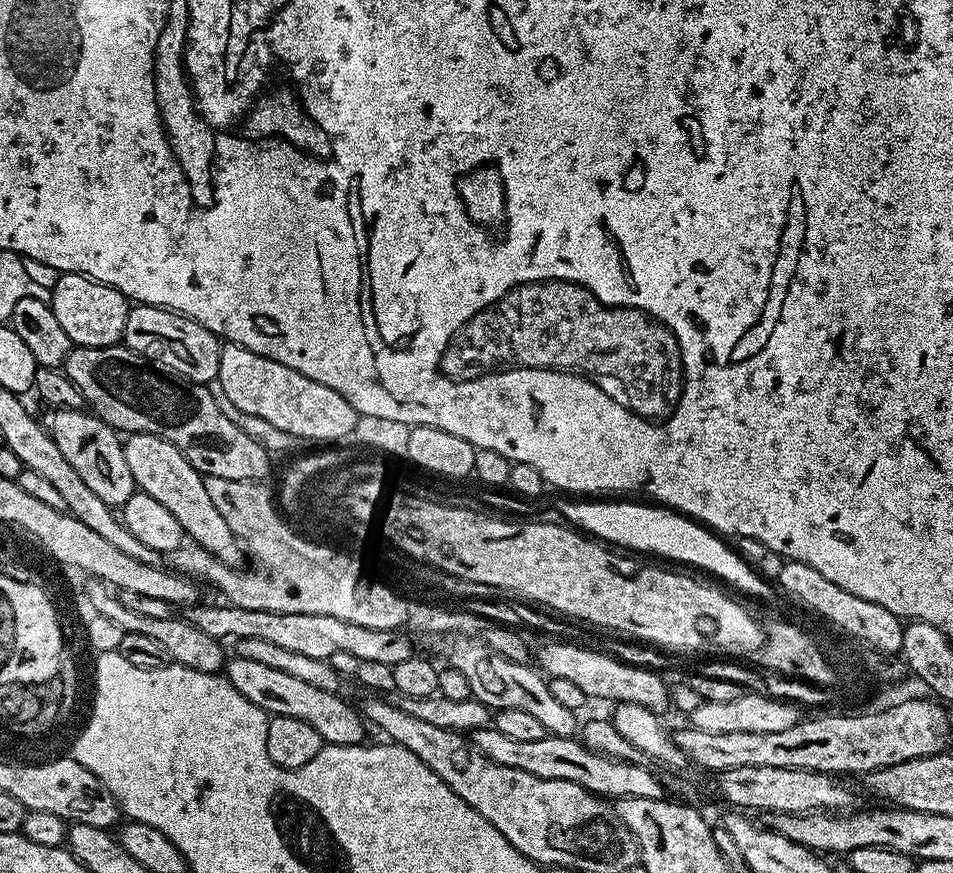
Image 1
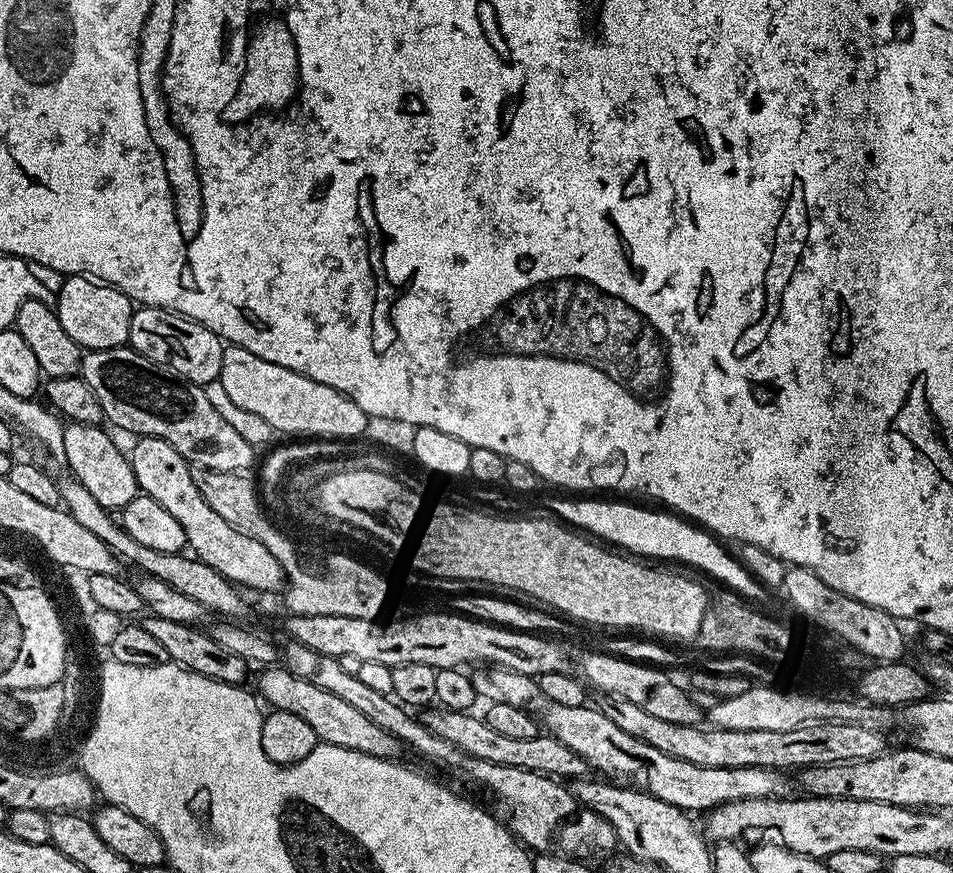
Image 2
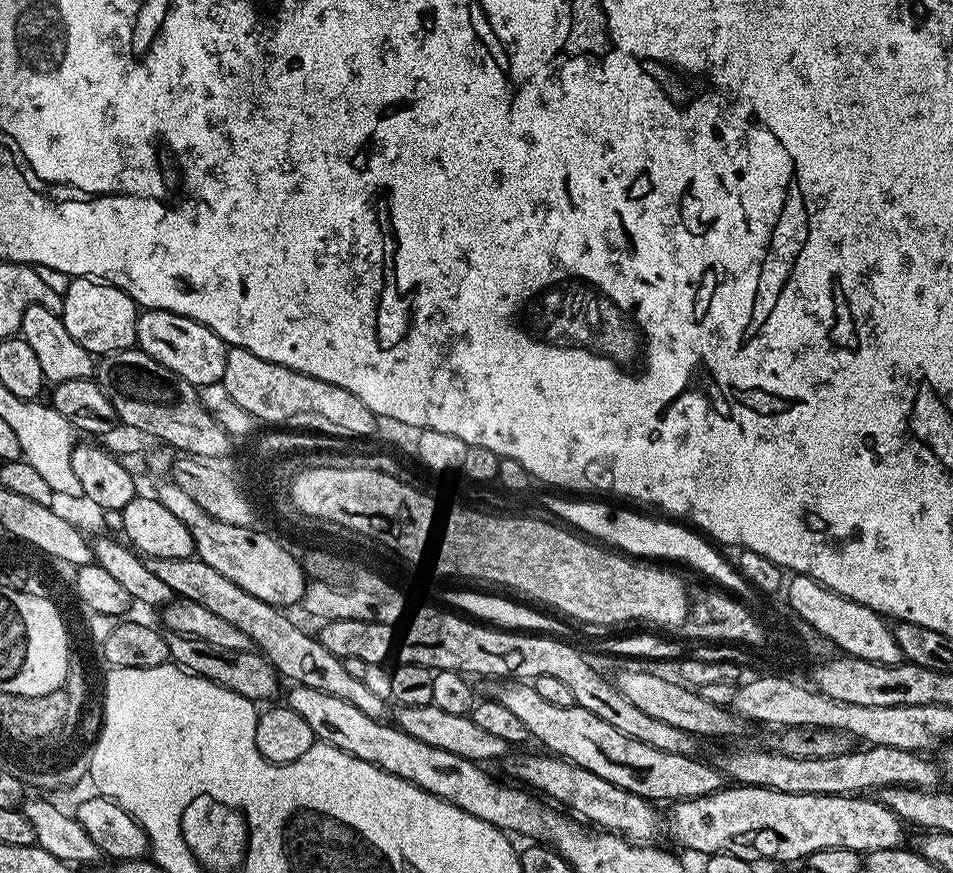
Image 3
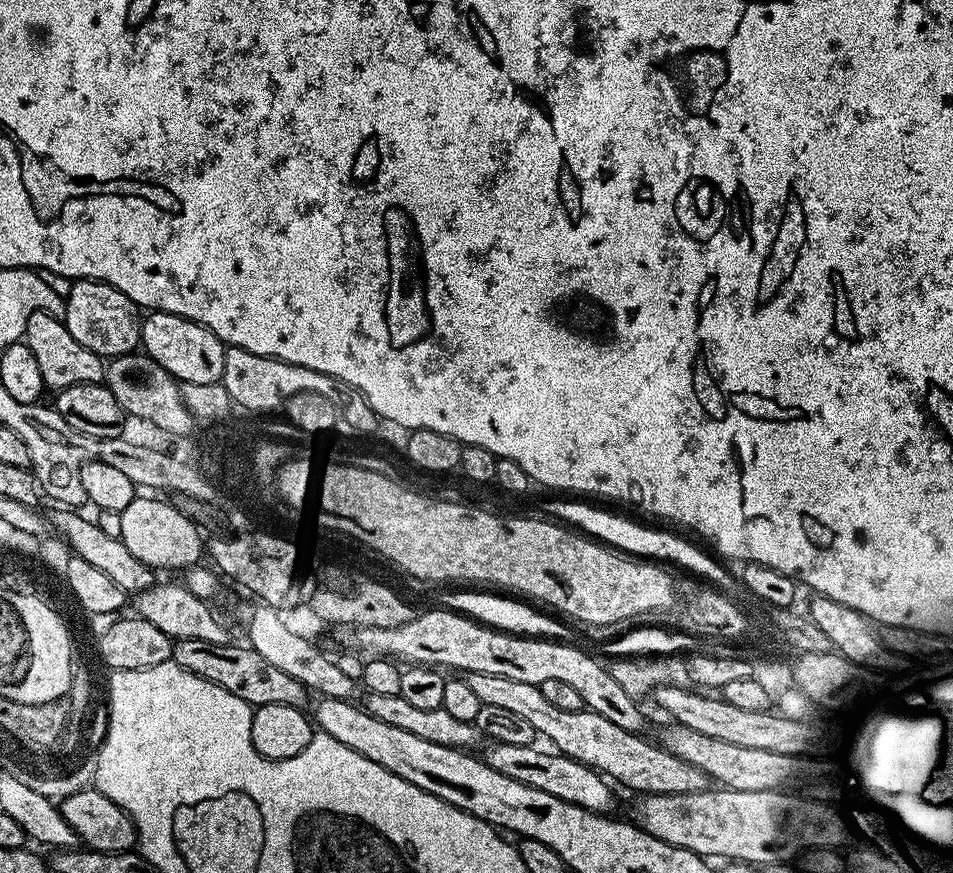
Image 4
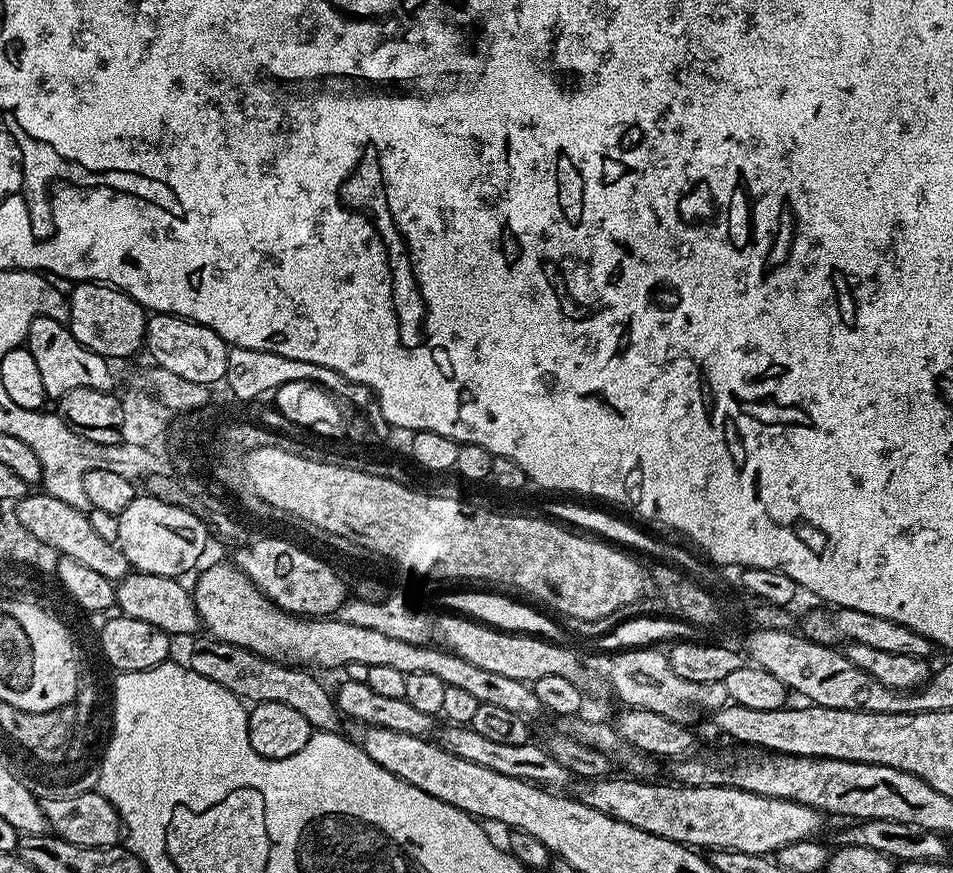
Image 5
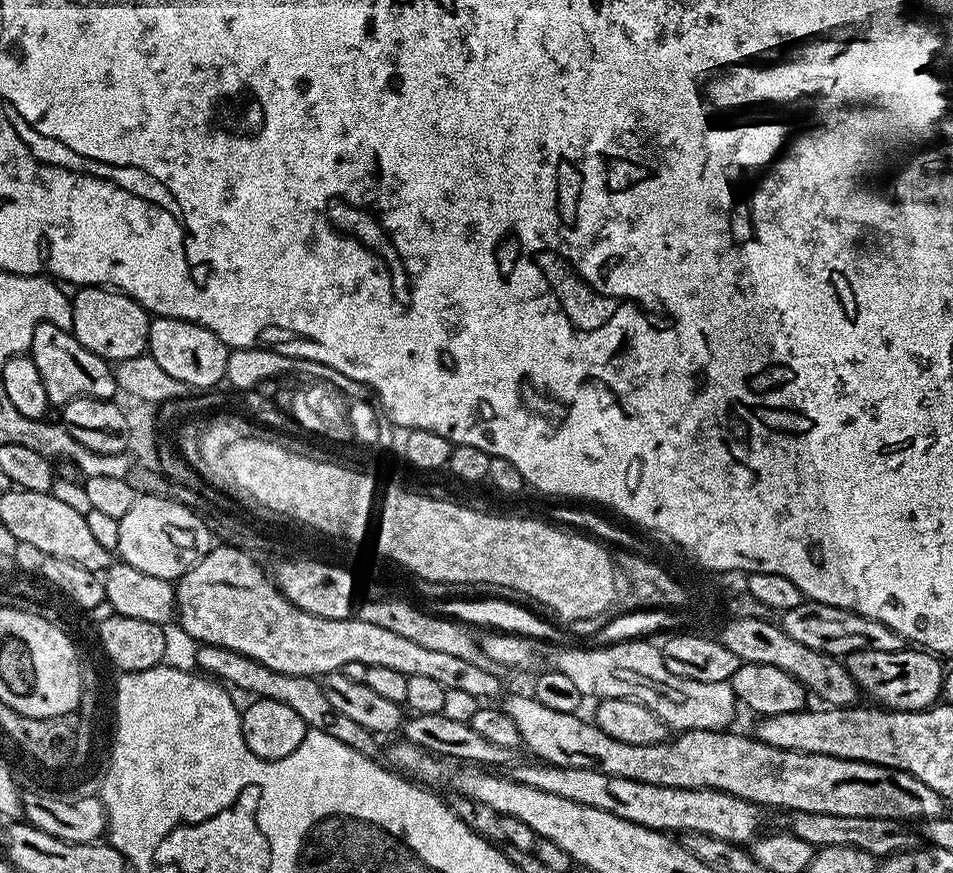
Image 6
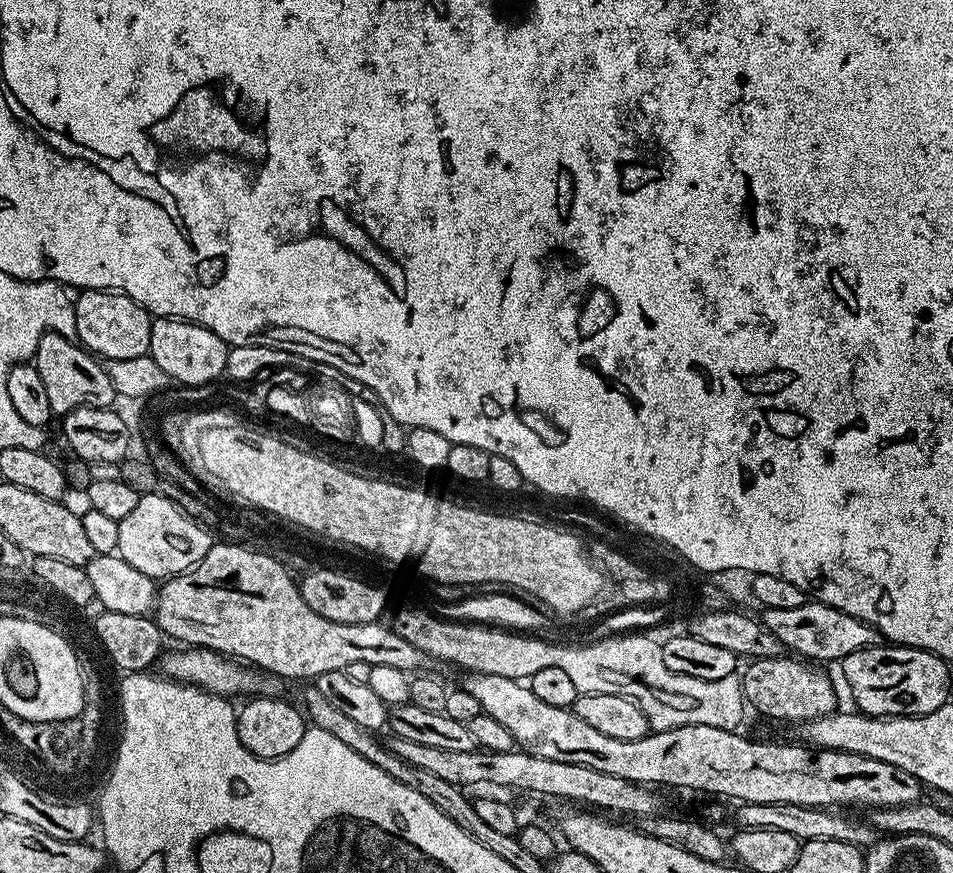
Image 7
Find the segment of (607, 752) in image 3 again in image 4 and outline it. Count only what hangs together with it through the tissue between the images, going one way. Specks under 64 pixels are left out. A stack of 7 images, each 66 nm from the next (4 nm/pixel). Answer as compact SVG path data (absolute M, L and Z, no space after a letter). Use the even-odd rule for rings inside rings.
M465 672L462 679L475 696L482 698L484 704L511 710L526 718L526 722L534 726L537 737L545 736L561 756L569 756L595 768L635 794L692 794L705 792L710 786L708 775L698 766L690 766L690 762L674 758L674 754L660 747L659 743L652 741L651 744L643 740L643 735L622 730L622 726L614 726L610 718L602 718L602 714L587 710L558 710L558 706L553 706L542 694L538 684L514 682L514 678L477 672Z

